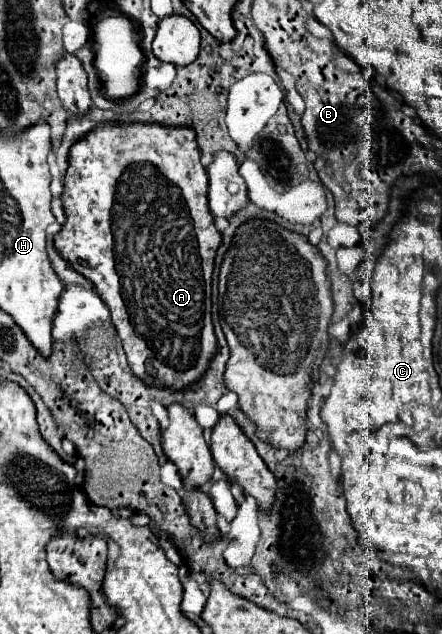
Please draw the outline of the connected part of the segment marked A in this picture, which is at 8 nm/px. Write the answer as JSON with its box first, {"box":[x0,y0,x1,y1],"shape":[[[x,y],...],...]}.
{"box":[55,123,221,391],"shape":[[[141,123],[97,127],[95,131],[91,131],[87,137],[83,137],[71,147],[69,169],[65,175],[65,189],[63,189],[63,209],[65,209],[67,221],[63,229],[55,235],[57,253],[67,263],[71,263],[71,267],[77,273],[81,273],[85,279],[89,279],[95,285],[97,295],[109,307],[113,325],[123,341],[123,349],[133,375],[151,387],[163,387],[173,391],[181,391],[197,383],[203,377],[203,373],[209,369],[209,363],[217,353],[217,337],[211,321],[211,281],[213,281],[215,253],[221,245],[221,235],[215,229],[215,217],[213,213],[209,213],[209,207],[207,207],[207,173],[199,157],[201,155],[197,149],[195,133],[189,127],[165,129],[161,125],[141,125]]]}

